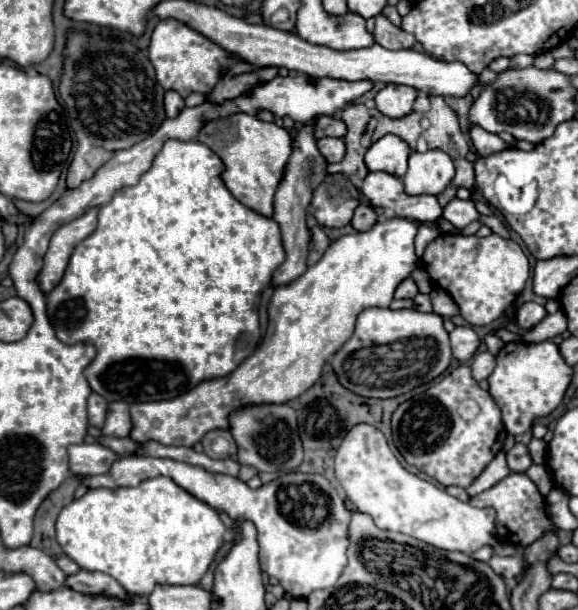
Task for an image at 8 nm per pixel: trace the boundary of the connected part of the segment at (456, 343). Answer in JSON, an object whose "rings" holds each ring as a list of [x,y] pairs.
{"rings":[[[456,327],[450,333],[450,347],[452,347],[452,355],[458,361],[468,361],[472,359],[472,355],[476,353],[480,345],[478,335],[470,329],[470,327]]]}

